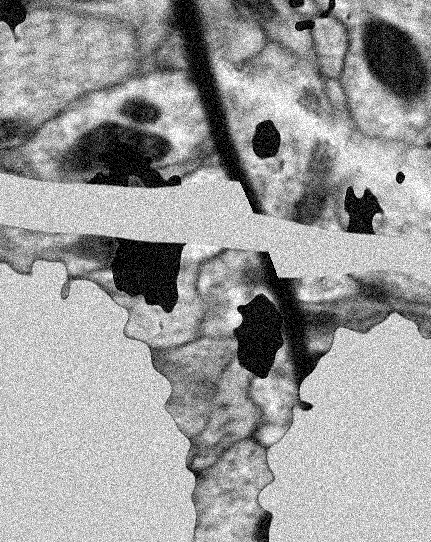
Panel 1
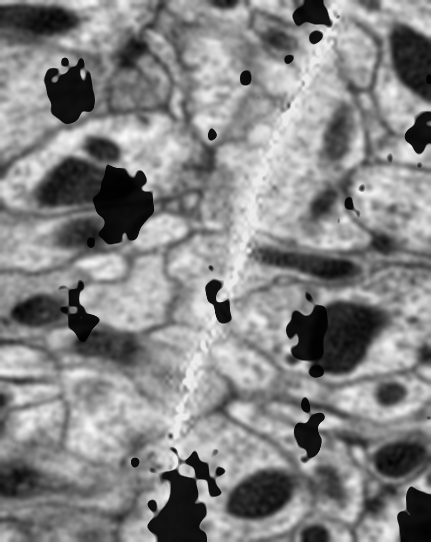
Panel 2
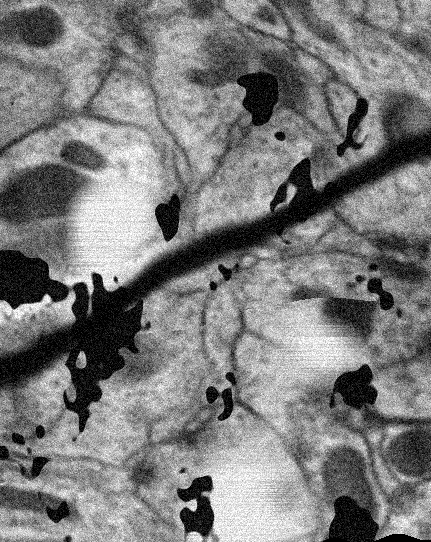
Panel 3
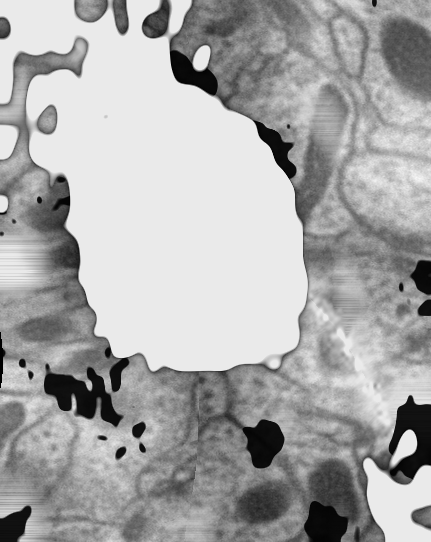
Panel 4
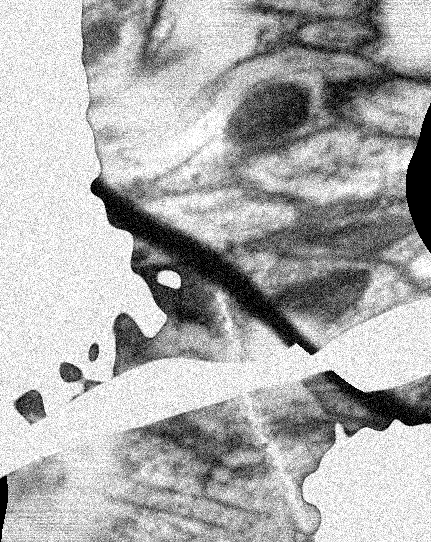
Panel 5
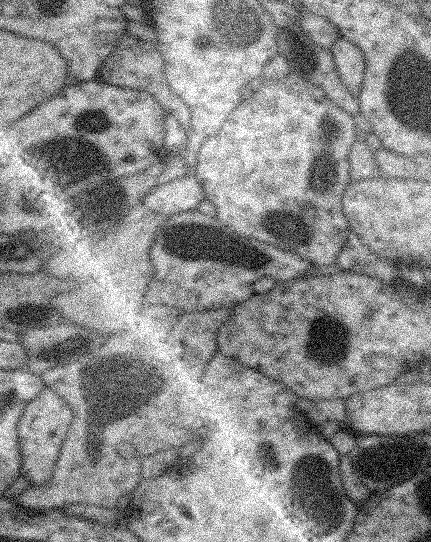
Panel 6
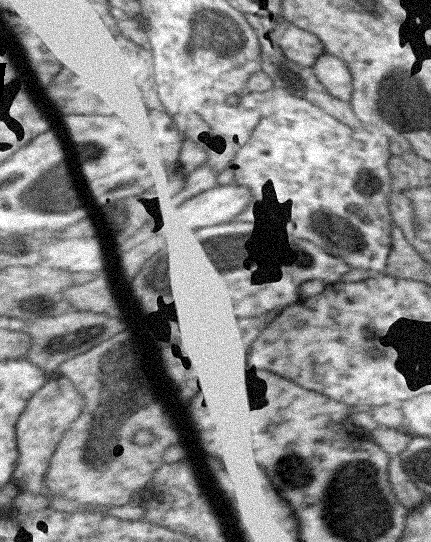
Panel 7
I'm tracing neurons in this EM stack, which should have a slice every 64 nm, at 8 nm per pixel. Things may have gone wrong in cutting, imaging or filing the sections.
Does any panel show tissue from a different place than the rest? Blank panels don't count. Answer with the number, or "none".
5

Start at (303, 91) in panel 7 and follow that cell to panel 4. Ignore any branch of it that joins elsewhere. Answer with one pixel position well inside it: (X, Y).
(285, 6)

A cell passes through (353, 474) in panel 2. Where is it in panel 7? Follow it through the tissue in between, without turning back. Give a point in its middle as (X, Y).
(325, 459)

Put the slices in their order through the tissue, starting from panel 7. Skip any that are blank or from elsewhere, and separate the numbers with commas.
7, 6, 3, 4, 1, 2

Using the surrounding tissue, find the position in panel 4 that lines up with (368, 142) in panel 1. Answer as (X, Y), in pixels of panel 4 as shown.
(390, 128)

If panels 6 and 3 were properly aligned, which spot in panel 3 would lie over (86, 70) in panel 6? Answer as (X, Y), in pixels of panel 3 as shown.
(75, 102)

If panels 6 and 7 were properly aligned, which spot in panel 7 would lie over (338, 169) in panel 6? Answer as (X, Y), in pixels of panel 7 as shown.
(379, 176)

